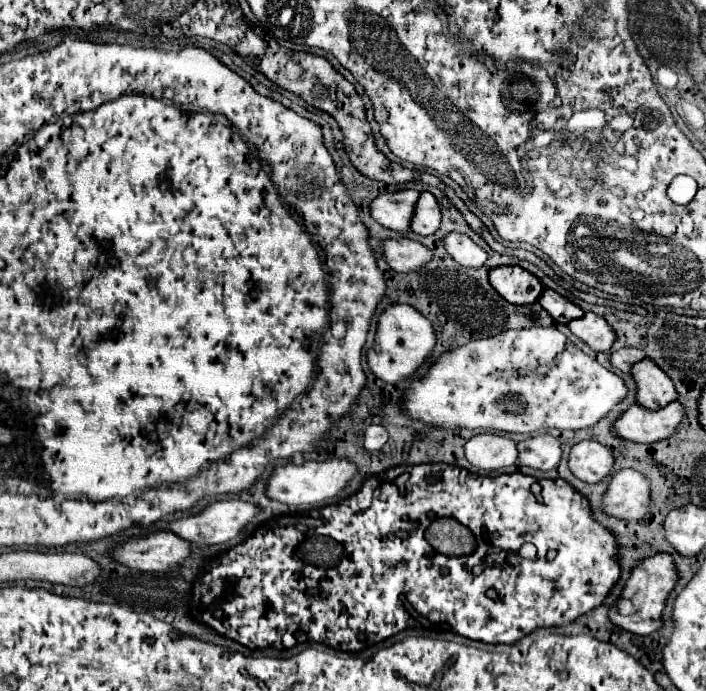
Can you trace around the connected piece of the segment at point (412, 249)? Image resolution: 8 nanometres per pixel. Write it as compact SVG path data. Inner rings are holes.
M406 237L384 239L382 251L386 263L398 273L416 271L432 259L432 253L424 245L420 245L418 241L410 241Z

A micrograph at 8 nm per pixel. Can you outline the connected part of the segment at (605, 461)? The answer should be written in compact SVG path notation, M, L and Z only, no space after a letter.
M580 441L570 449L568 467L584 483L602 481L612 469L612 453L598 441Z

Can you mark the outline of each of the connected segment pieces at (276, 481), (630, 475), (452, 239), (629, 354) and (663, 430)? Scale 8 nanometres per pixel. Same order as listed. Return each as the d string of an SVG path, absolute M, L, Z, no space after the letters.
M332 459L332 461L306 461L302 465L286 463L272 471L266 483L266 495L274 501L288 503L288 505L314 505L326 499L336 497L346 483L356 475L356 465L346 459Z
M622 469L610 477L602 495L602 511L610 517L638 521L644 517L650 501L646 477L634 469Z
M448 233L444 237L444 247L448 251L448 255L458 263L458 265L464 265L464 267L482 267L486 263L486 251L482 247L478 247L468 235L464 233Z
M630 347L630 349L618 349L618 351L612 351L612 353L610 353L610 363L612 363L616 369L628 373L630 367L632 367L634 363L638 363L640 359L644 359L644 357L646 357L646 353L640 351L640 347L636 347L636 349L632 349L632 347Z
M672 401L666 409L658 411L632 405L612 423L612 433L634 443L656 443L668 439L680 427L682 419L684 411L678 401Z

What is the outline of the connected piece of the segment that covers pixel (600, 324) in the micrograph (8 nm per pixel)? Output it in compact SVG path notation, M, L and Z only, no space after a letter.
M584 313L580 319L568 321L568 329L594 351L610 351L616 339L612 327L604 321L604 317L594 313Z

